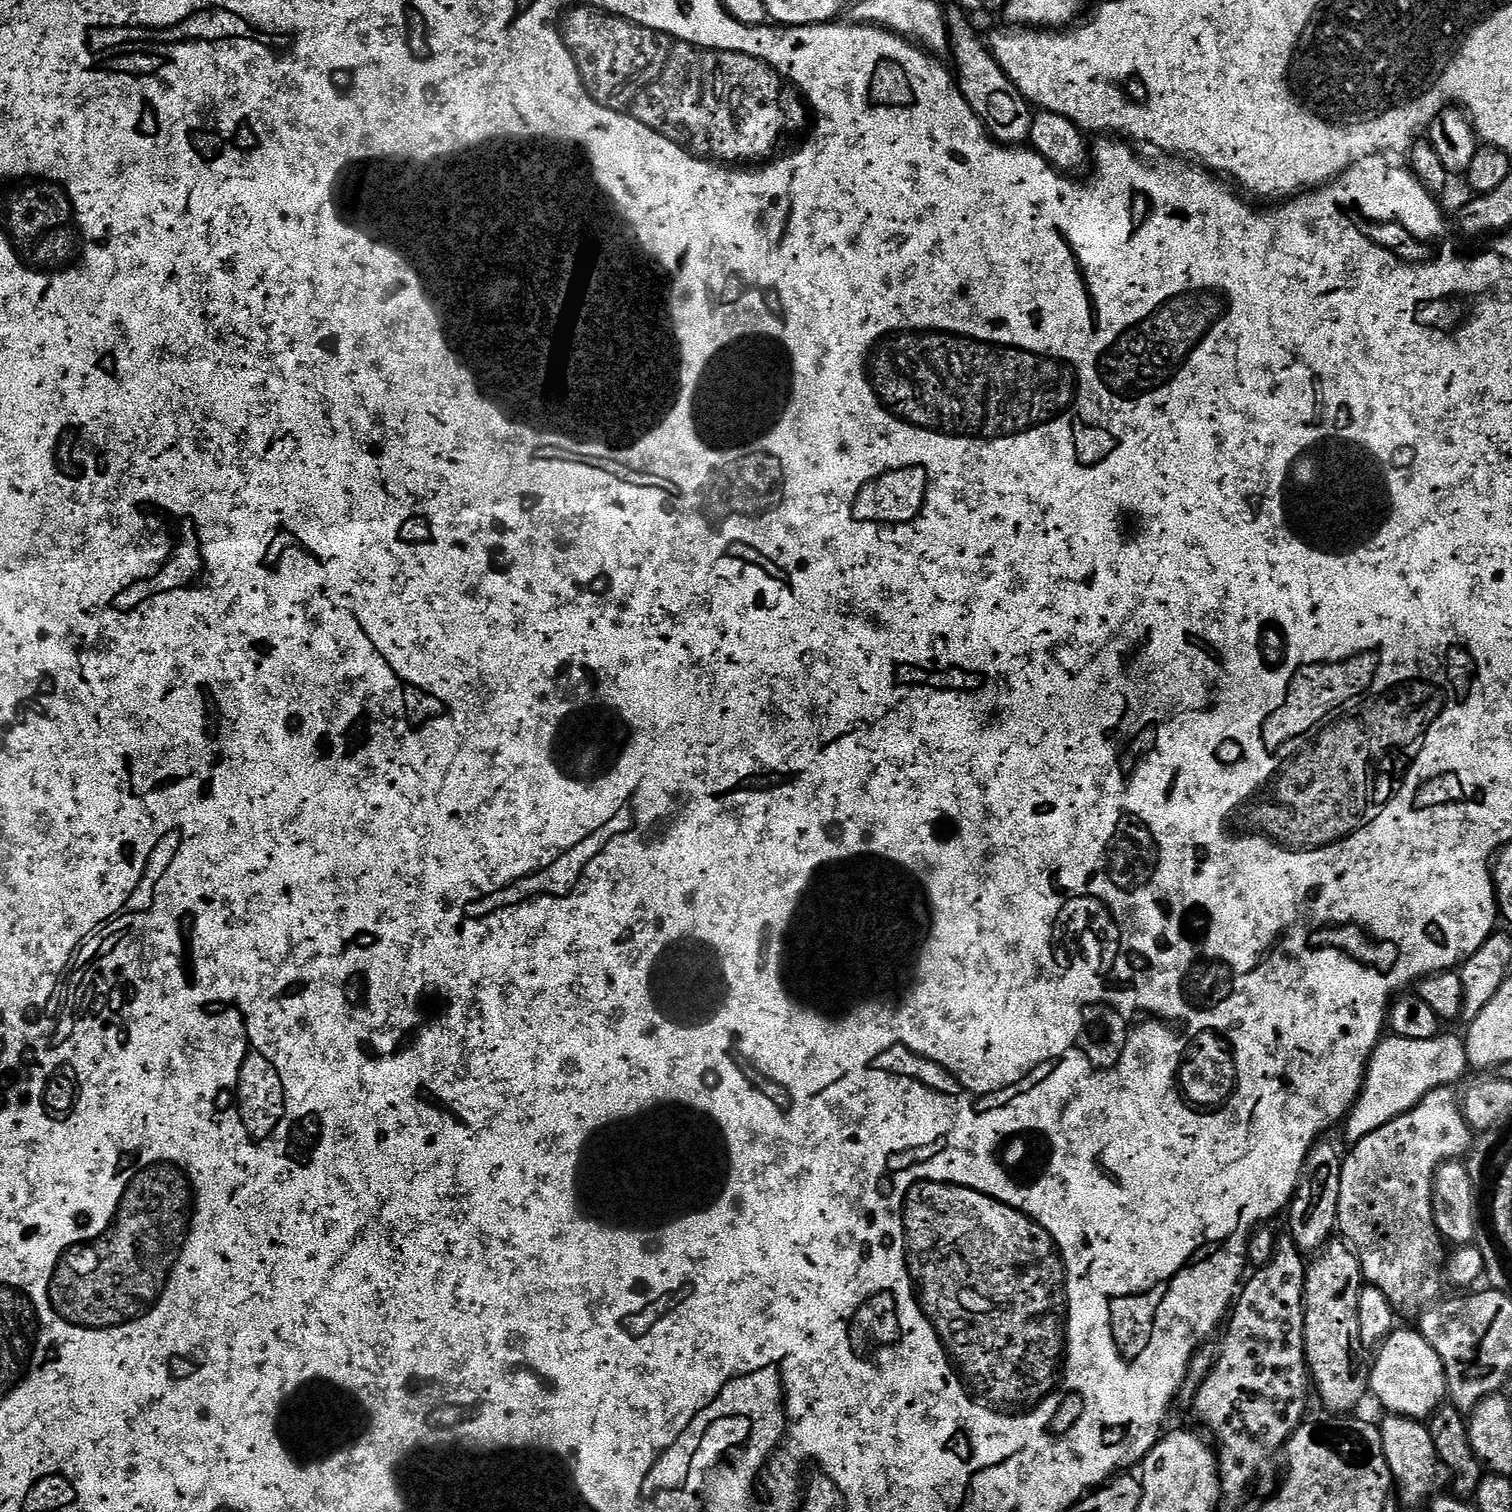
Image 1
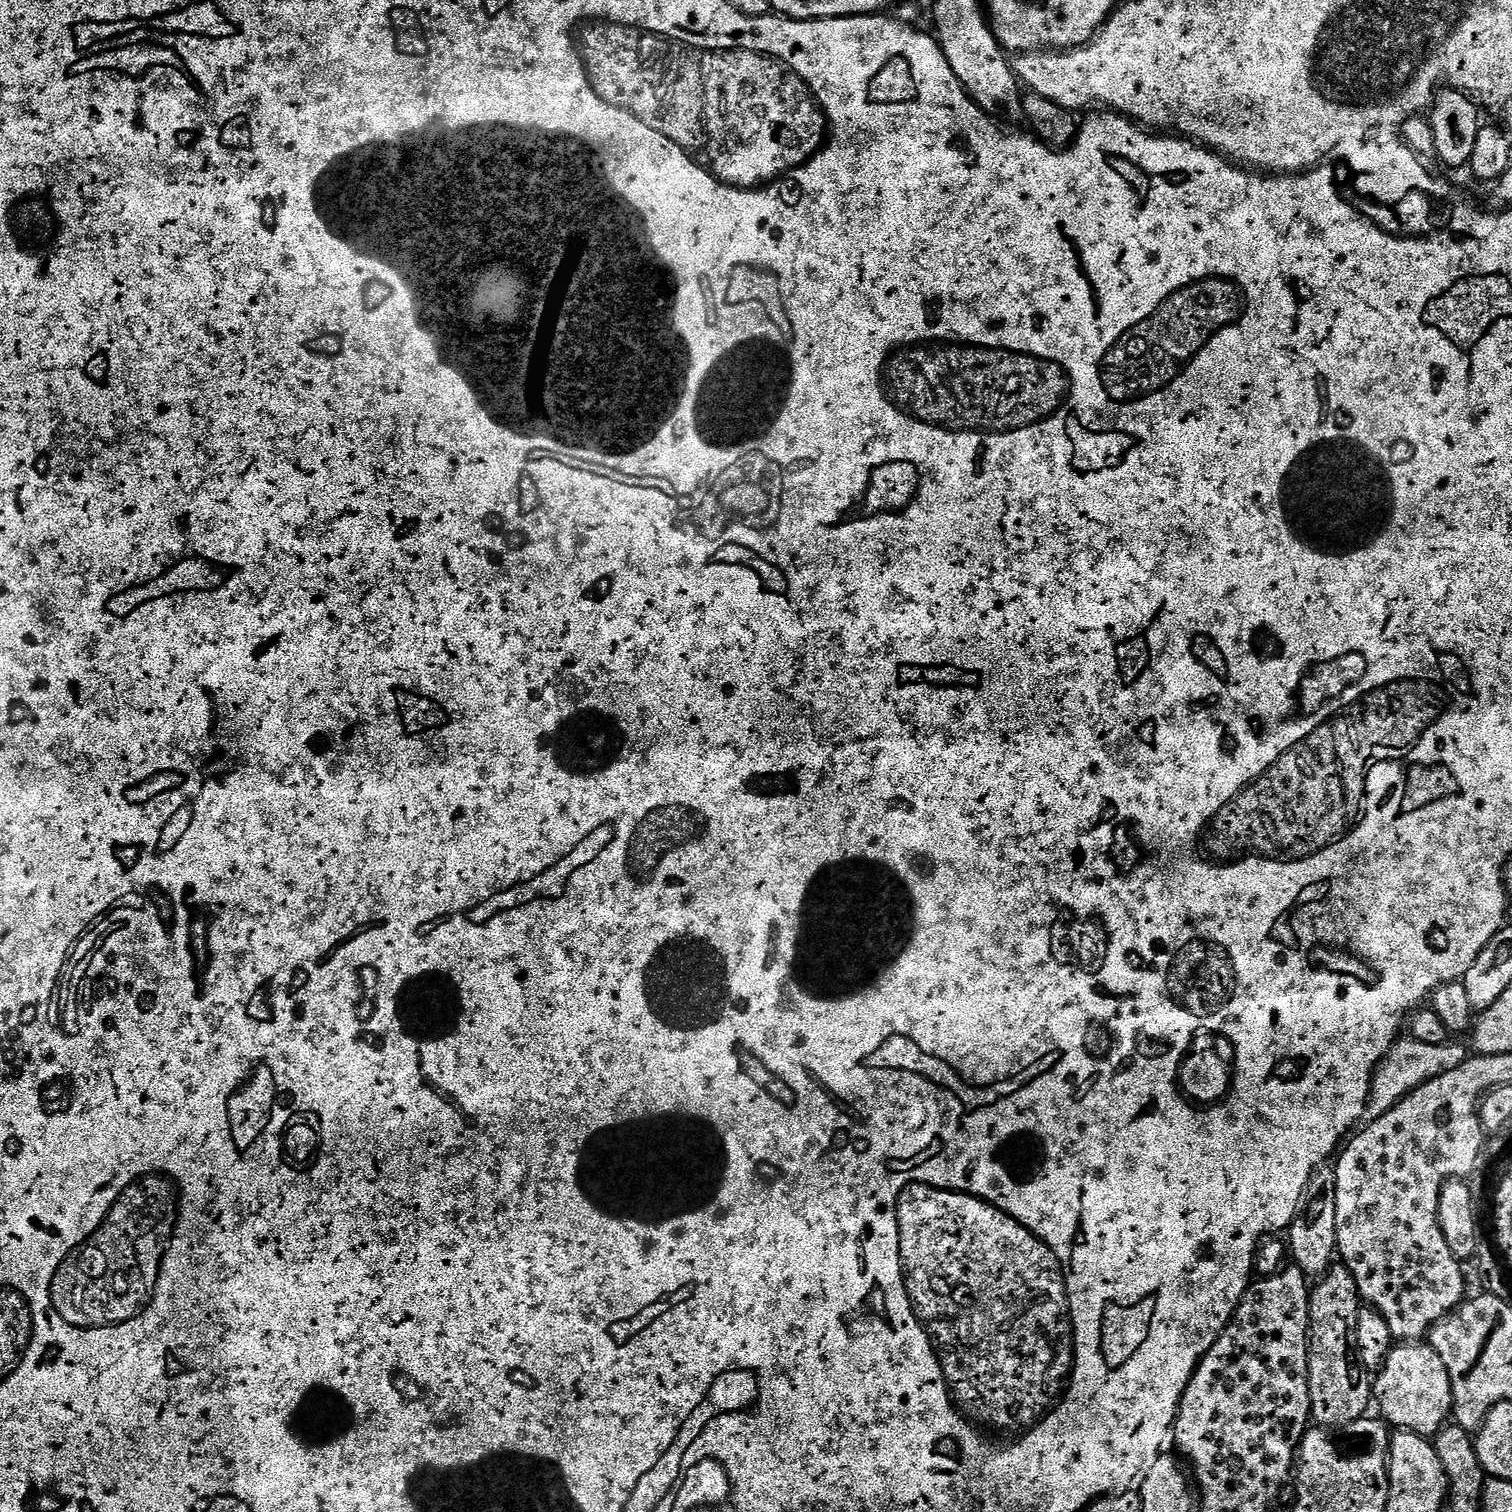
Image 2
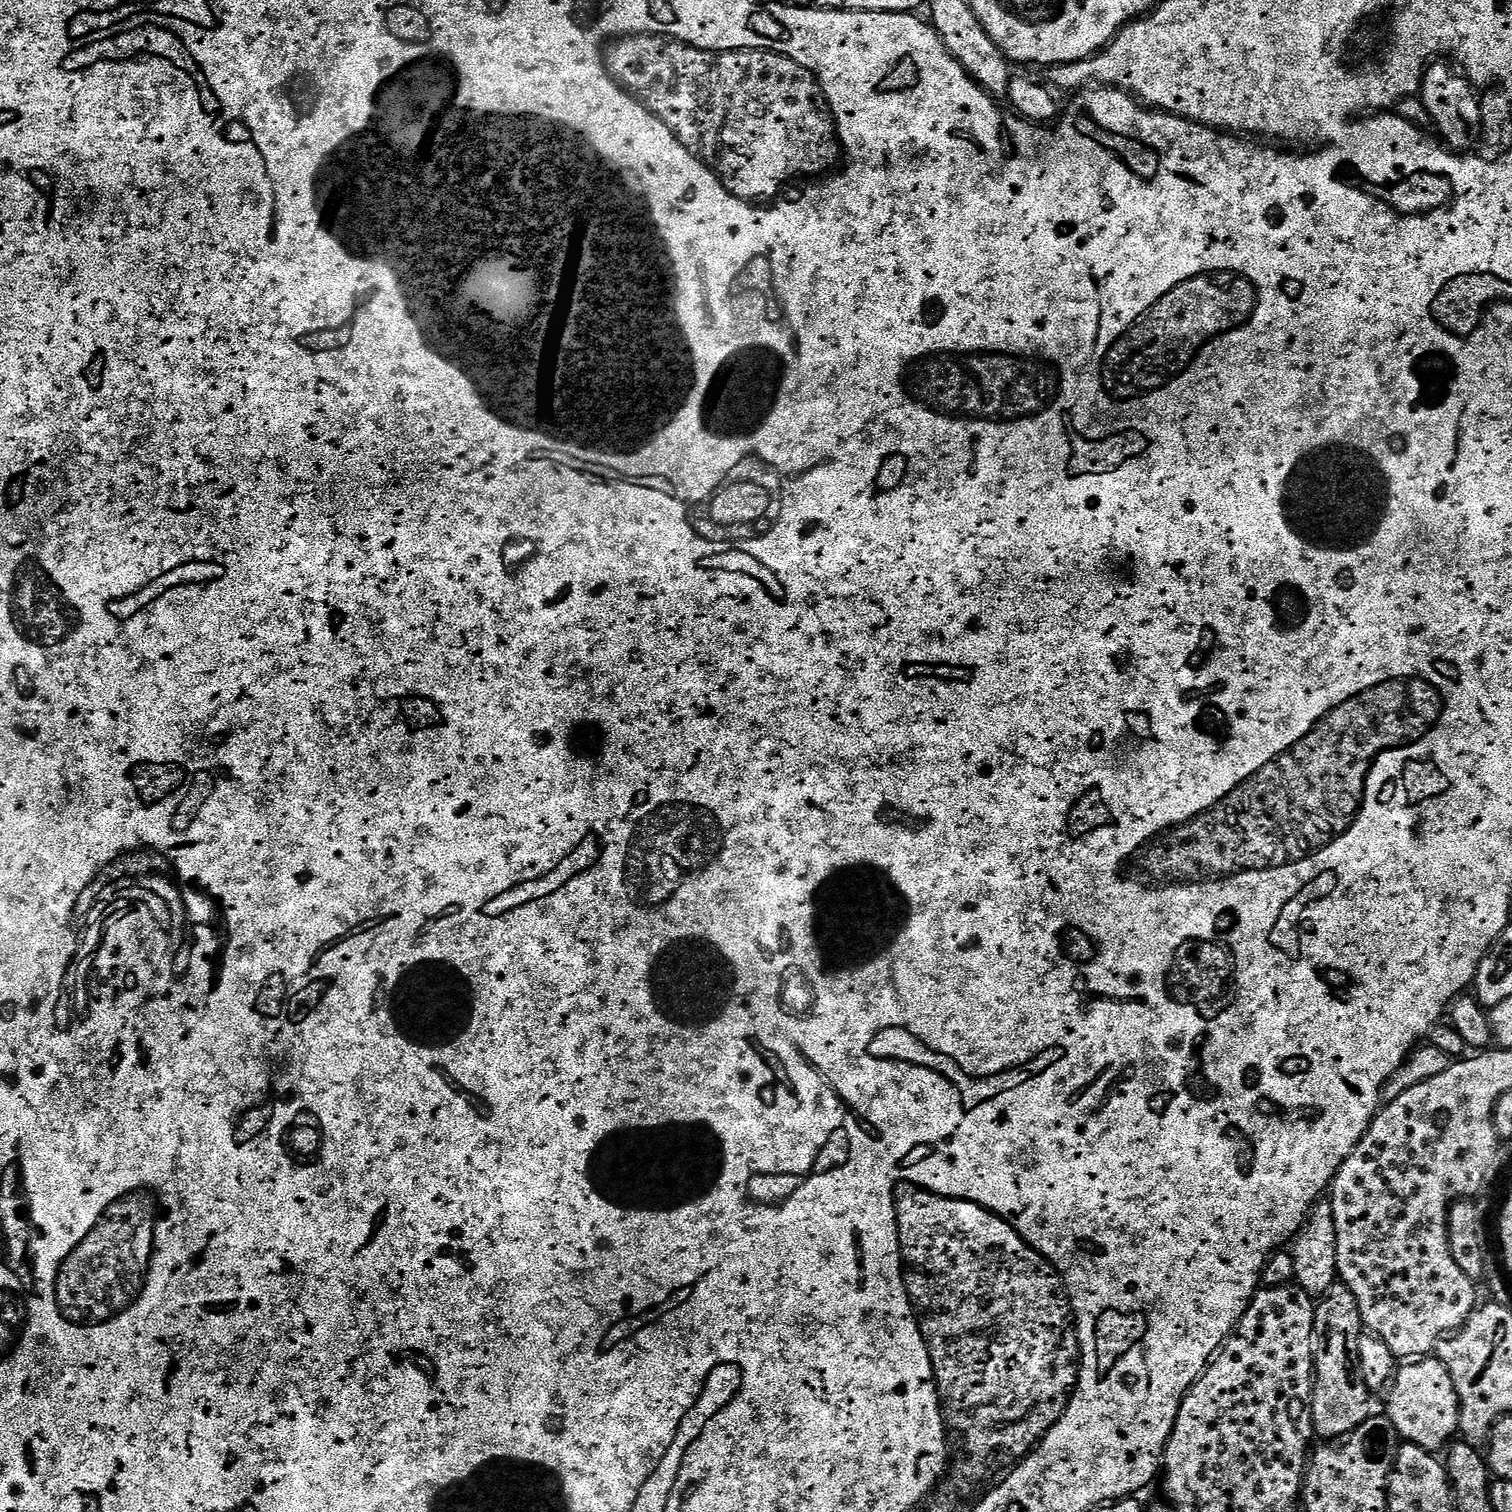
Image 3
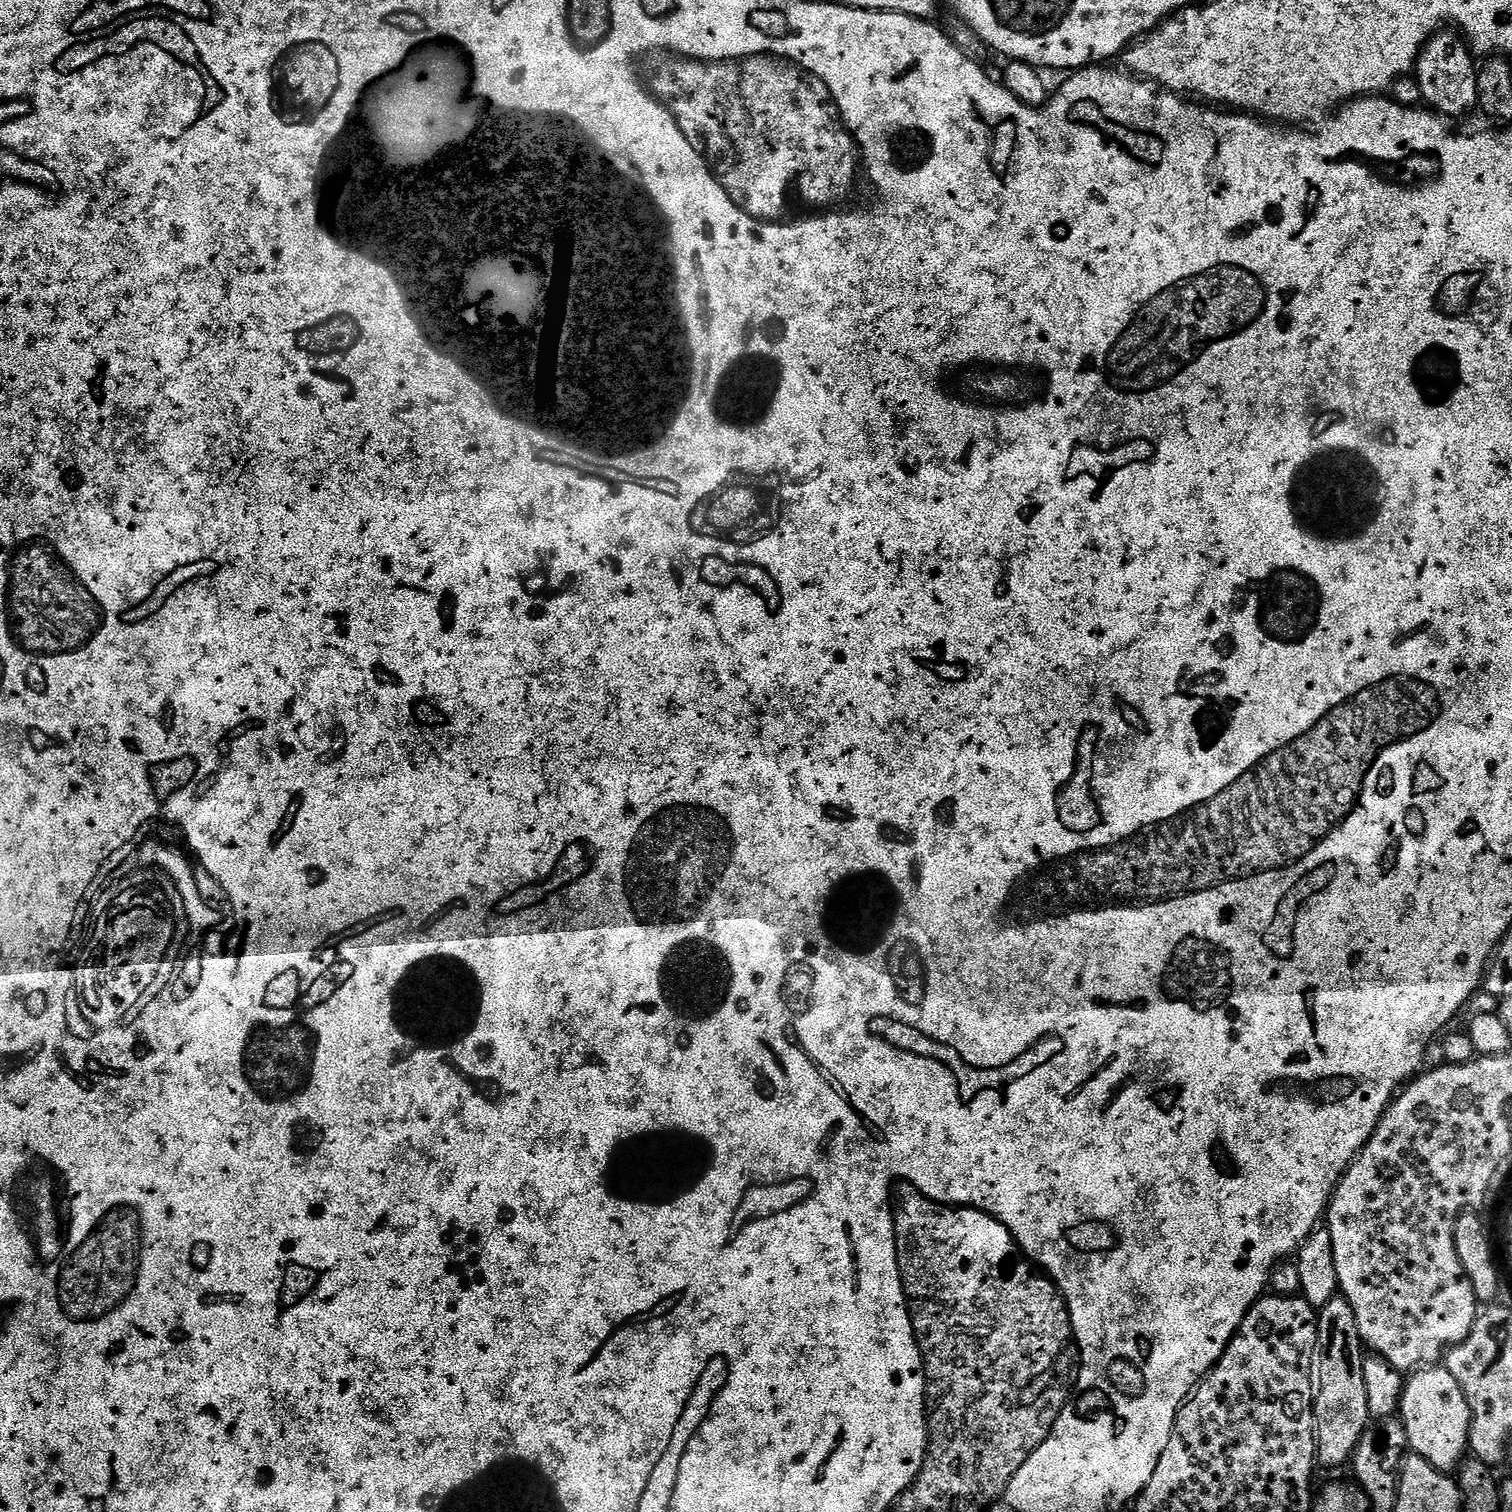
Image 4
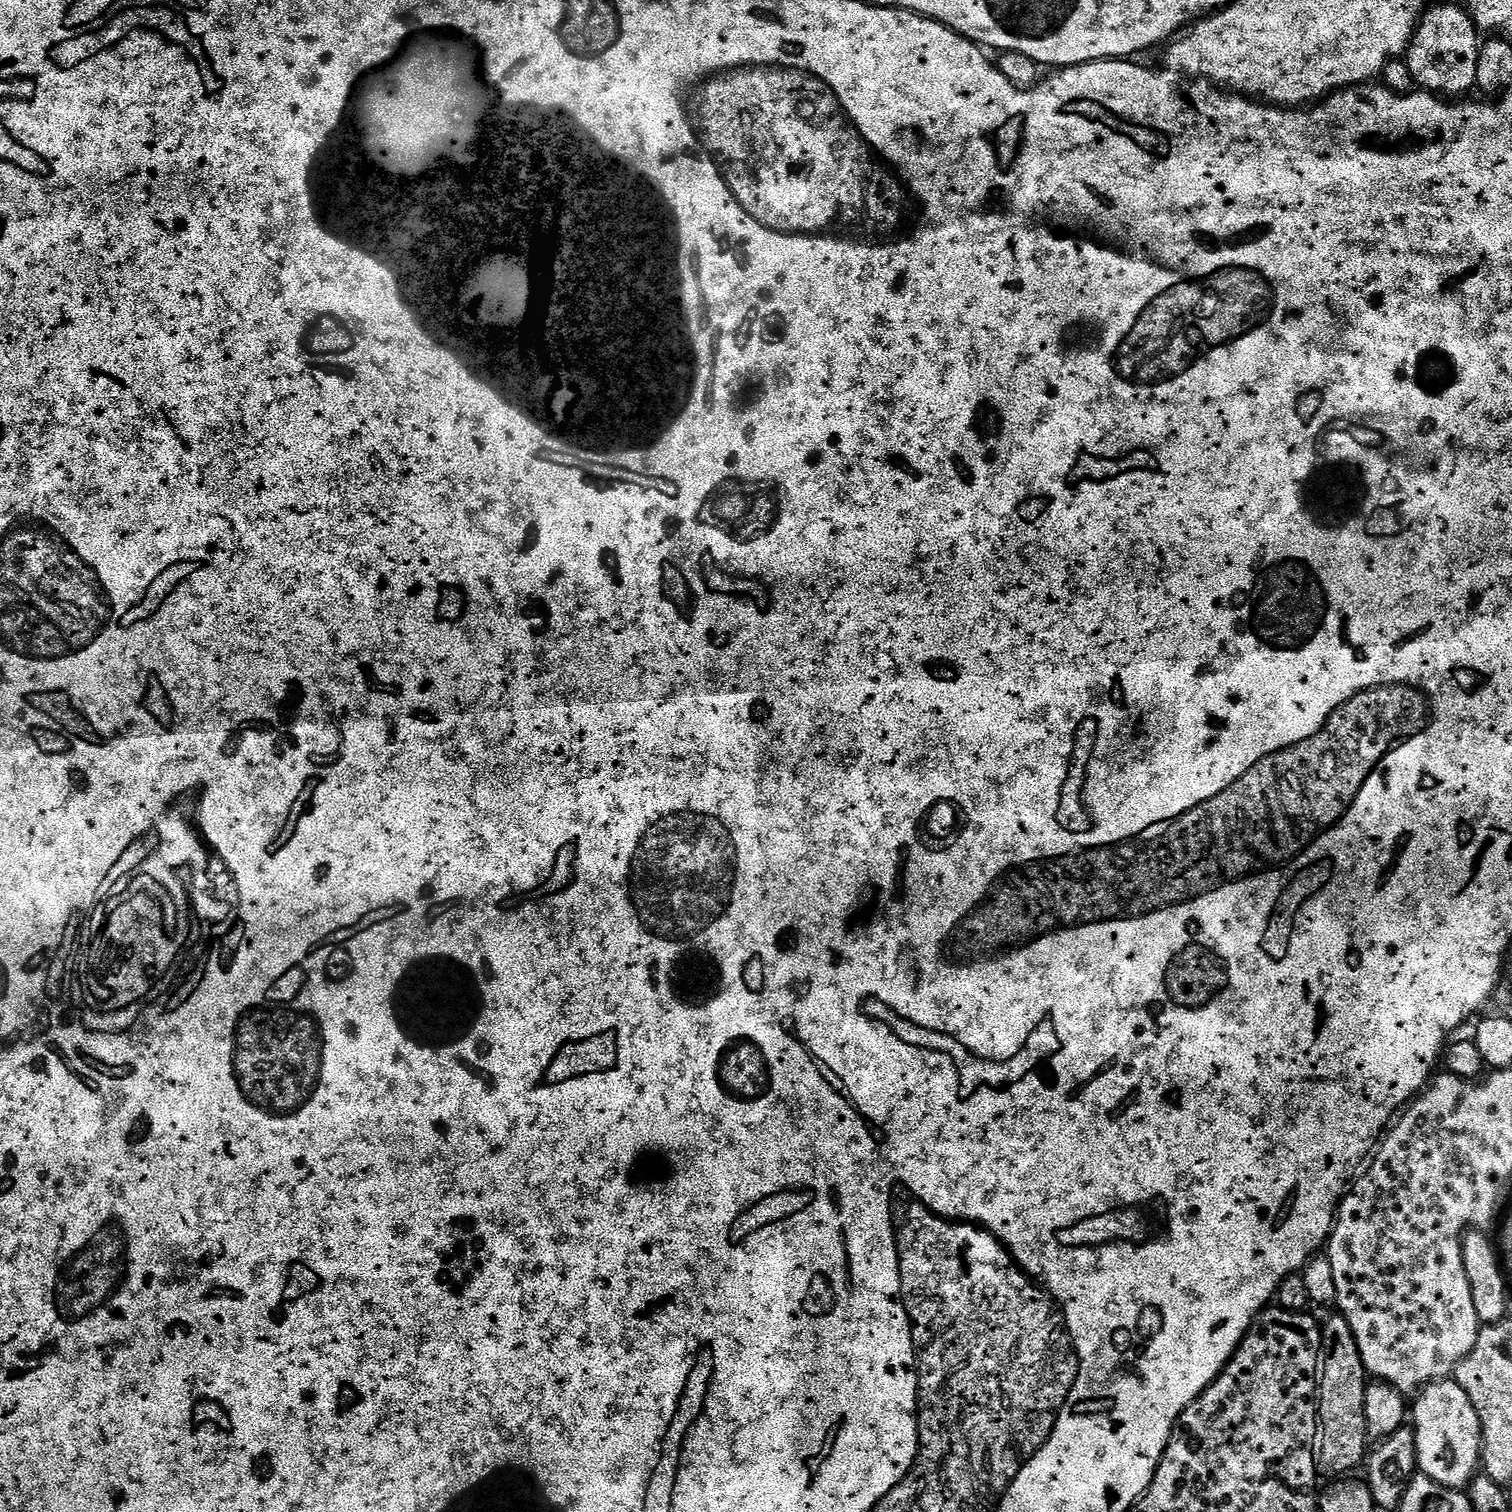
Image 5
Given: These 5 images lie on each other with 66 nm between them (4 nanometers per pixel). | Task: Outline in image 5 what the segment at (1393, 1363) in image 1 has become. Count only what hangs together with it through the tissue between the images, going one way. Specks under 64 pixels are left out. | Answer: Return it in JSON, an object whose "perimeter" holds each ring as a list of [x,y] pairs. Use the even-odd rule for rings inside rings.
{"perimeter":[[[1452,1378],[1428,1384],[1420,1389],[1411,1405],[1410,1424],[1416,1429],[1417,1469],[1444,1487],[1467,1489],[1482,1468],[1482,1434],[1478,1410],[1474,1410],[1466,1390]]]}

